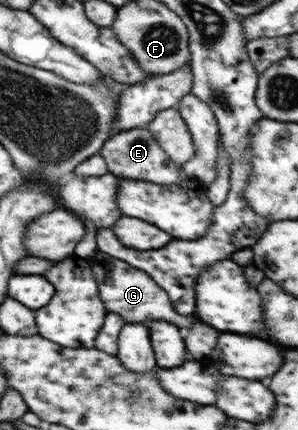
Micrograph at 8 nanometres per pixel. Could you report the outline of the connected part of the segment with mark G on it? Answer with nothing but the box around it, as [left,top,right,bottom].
[96,251,195,329]

